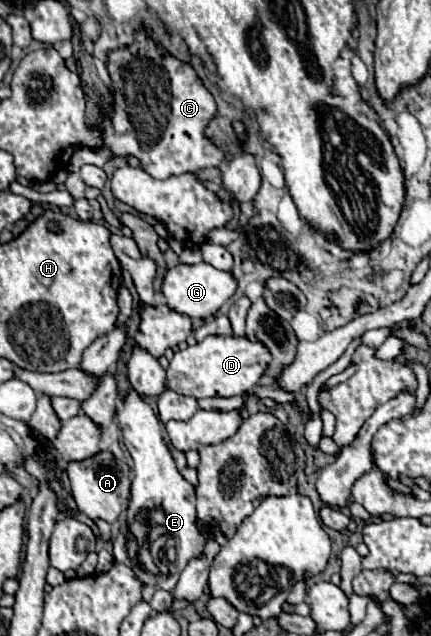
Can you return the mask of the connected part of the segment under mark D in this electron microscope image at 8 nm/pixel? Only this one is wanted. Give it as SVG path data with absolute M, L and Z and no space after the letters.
M205 337L201 343L195 343L175 353L175 357L169 361L167 367L167 387L171 387L179 395L195 397L195 399L243 395L245 391L253 389L259 383L267 363L269 363L269 351L265 351L265 347L261 347L261 343L257 341L249 341L245 337Z

